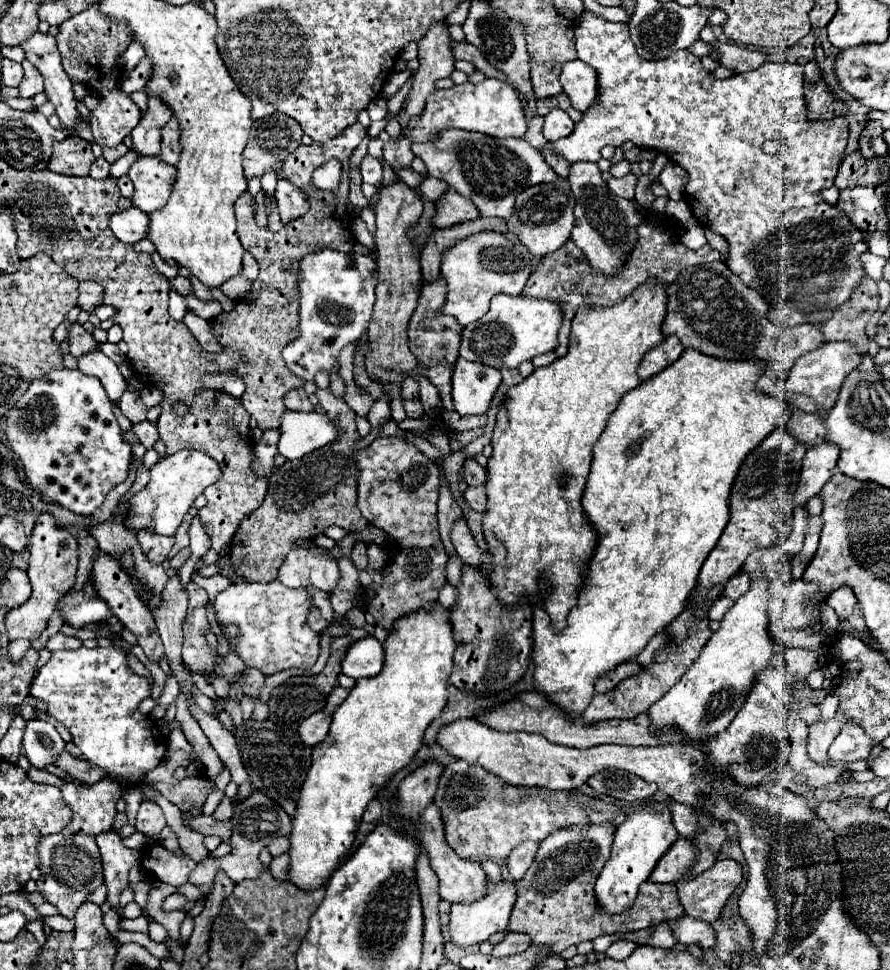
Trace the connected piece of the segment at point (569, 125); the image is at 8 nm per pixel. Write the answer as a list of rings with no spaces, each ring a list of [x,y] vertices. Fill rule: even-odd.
[[[553,108],[547,116],[545,116],[545,126],[543,126],[543,134],[547,138],[547,142],[555,142],[559,138],[565,138],[573,132],[575,122],[567,116],[565,110],[557,110]]]

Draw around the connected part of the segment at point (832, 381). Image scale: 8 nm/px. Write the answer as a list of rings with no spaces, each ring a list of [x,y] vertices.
[[[825,342],[819,348],[803,354],[795,366],[791,368],[791,374],[785,378],[783,388],[787,392],[797,392],[797,394],[805,394],[809,398],[815,400],[817,404],[817,414],[825,416],[829,408],[833,408],[833,404],[837,402],[837,392],[845,380],[845,376],[857,368],[861,362],[861,356],[855,352],[855,348],[851,344],[845,342]]]

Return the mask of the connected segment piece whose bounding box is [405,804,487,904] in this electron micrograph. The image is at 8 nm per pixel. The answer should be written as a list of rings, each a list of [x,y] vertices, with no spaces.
[[[429,804],[425,808],[425,812],[421,814],[419,834],[417,834],[415,828],[411,828],[407,824],[405,824],[405,828],[409,832],[413,832],[425,844],[427,854],[429,854],[429,864],[439,878],[439,896],[443,900],[453,902],[453,904],[471,904],[471,902],[475,902],[475,900],[479,900],[487,894],[487,874],[481,868],[481,862],[463,860],[449,848],[449,844],[445,842],[445,836],[443,836],[443,822],[441,822],[441,816],[439,816],[439,810],[435,808],[435,804]]]

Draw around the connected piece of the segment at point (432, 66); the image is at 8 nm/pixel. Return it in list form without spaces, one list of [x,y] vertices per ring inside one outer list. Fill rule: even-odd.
[[[437,22],[435,26],[431,26],[431,30],[419,40],[419,62],[421,62],[421,66],[415,74],[413,88],[407,94],[403,108],[399,112],[399,122],[401,122],[403,130],[409,126],[409,120],[413,116],[423,114],[427,96],[437,90],[435,82],[451,76],[451,72],[455,70],[449,44],[451,44],[451,36],[447,32],[445,22]]]

